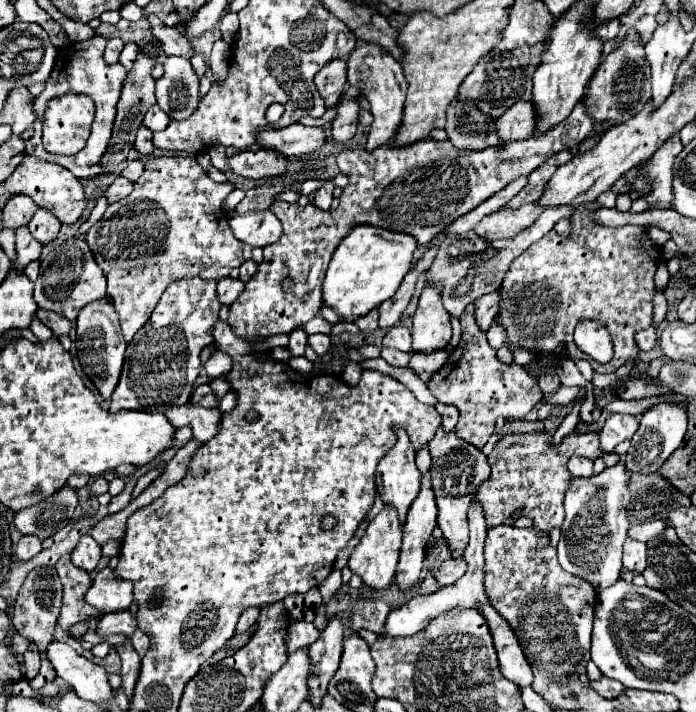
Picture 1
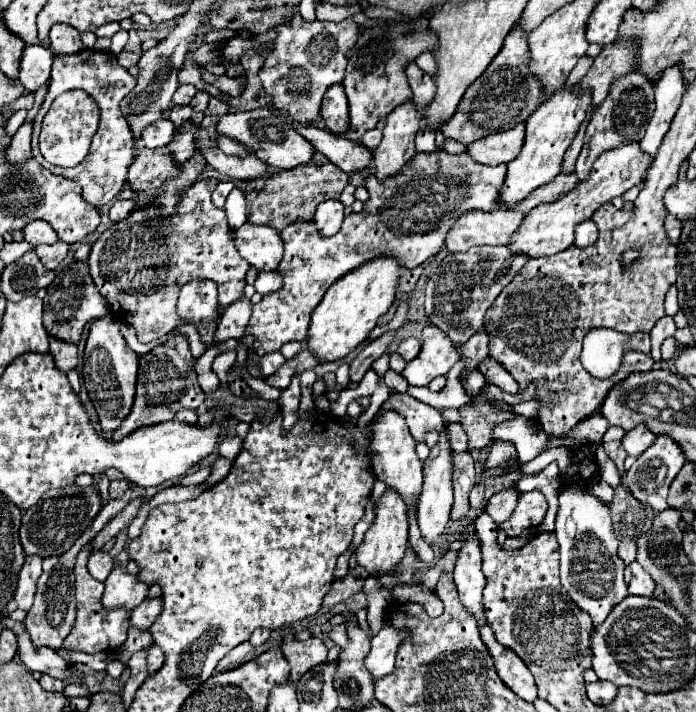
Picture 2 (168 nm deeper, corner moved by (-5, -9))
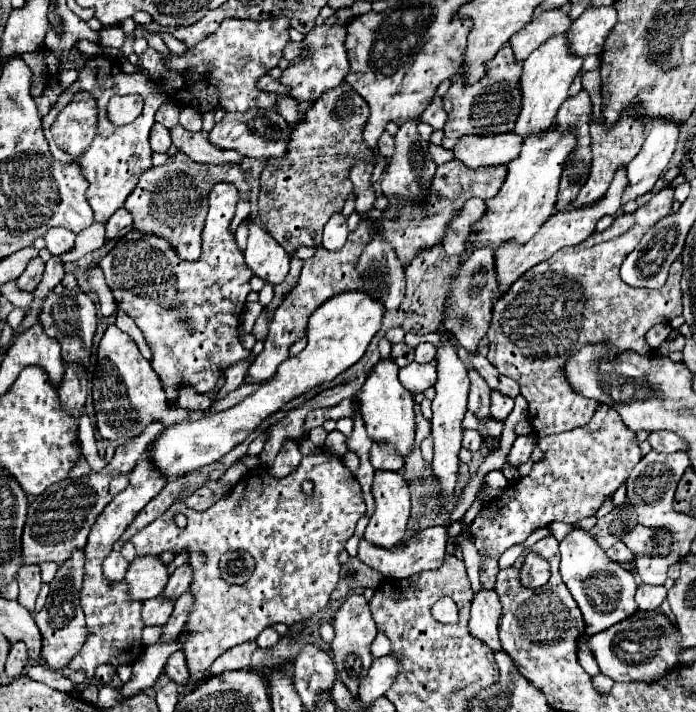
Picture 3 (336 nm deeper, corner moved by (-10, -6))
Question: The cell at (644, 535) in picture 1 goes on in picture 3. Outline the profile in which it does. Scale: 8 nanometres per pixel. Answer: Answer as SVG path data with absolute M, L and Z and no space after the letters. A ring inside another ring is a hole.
M622 541L614 543L614 545L606 551L606 555L608 555L612 561L616 561L616 563L624 563L624 561L632 563L632 553L630 553L630 549L628 549Z

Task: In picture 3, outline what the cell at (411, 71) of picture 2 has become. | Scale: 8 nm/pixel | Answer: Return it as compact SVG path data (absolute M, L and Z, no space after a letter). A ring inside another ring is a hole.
M440 97L432 99L430 107L420 115L420 119L422 119L424 123L432 125L434 129L442 129L444 123L446 123L446 111L444 111L444 107L442 107L442 99L440 99Z

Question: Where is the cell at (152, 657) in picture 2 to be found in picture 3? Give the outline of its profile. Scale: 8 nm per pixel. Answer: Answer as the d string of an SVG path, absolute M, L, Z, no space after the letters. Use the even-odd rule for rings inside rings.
M176 651L176 653L168 659L168 663L166 663L166 675L168 675L172 681L180 683L180 685L188 681L190 673L188 673L186 657L184 657L184 653L182 653L182 651Z

